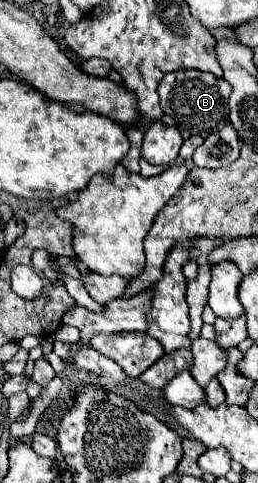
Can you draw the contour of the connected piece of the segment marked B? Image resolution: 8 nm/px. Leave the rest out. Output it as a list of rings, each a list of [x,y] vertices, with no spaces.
[[[185,69],[185,71],[173,71],[167,73],[159,87],[159,105],[161,109],[177,121],[181,129],[187,129],[191,135],[213,135],[217,133],[217,125],[227,121],[227,101],[231,95],[231,85],[225,79],[217,79],[211,73]]]

